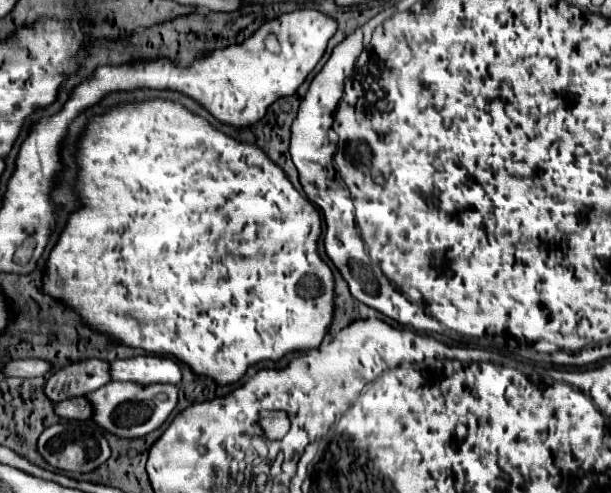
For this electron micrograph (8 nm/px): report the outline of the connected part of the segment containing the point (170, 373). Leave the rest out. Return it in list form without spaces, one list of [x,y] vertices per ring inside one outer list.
[[[137,355],[111,363],[111,377],[115,381],[135,383],[173,383],[181,381],[181,367],[165,355]]]

